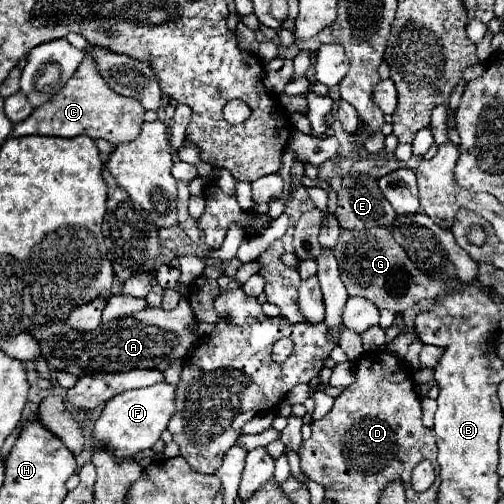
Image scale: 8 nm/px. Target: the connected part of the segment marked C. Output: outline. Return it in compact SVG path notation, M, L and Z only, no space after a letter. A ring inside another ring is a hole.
M89 53L75 75L65 83L65 87L45 105L37 107L23 123L17 123L9 137L23 135L55 135L55 137L77 137L89 135L91 139L105 139L113 145L129 143L139 137L143 125L145 109L135 99L125 99L109 89L109 85L97 75L97 67Z

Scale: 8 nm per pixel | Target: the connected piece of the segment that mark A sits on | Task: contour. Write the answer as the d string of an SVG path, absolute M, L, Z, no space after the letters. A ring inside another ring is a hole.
M181 297L179 305L173 311L145 307L121 319L101 323L97 329L87 333L69 327L67 321L29 327L27 333L39 343L41 355L55 371L67 371L75 377L83 377L95 373L155 369L161 361L185 359L185 355L189 355L193 343L197 341L197 337L189 331L189 323L197 323L197 319L193 319L189 301Z

